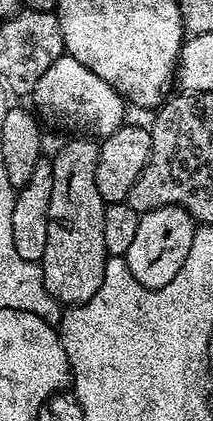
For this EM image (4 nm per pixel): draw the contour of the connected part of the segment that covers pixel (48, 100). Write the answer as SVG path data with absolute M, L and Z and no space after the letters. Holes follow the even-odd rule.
M66 55L59 57L41 79L37 79L37 87L29 95L34 112L44 122L60 125L68 129L71 135L86 135L91 139L102 139L113 135L119 126L124 124L123 108L125 102L116 89L109 87L105 79L97 79L85 63L77 63L77 59ZM47 120L47 121L46 121Z

